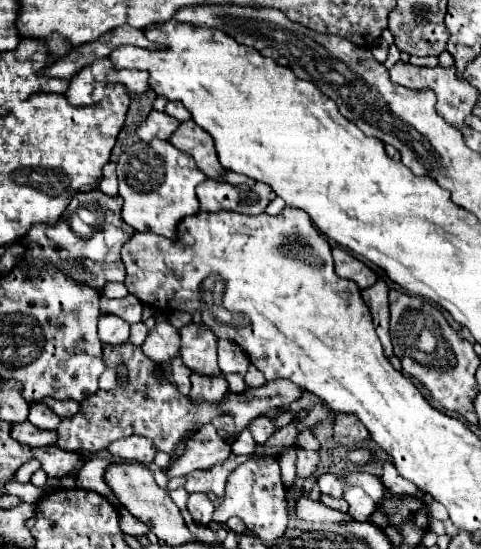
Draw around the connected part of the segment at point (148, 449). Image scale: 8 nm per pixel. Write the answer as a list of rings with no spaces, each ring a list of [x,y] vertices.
[[[124,437],[122,441],[114,441],[108,447],[108,451],[114,457],[144,463],[144,465],[154,461],[154,455],[156,455],[154,443],[150,439],[146,439],[146,437]]]

